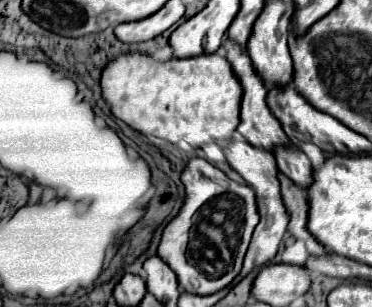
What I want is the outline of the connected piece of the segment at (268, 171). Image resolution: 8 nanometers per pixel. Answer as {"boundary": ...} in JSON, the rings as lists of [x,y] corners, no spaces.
{"boundary":[[[235,139],[231,143],[227,143],[225,147],[225,155],[227,155],[227,161],[229,165],[249,183],[249,187],[255,191],[255,197],[257,197],[257,211],[259,211],[259,223],[253,231],[253,239],[249,243],[249,249],[247,249],[247,255],[245,255],[245,261],[243,261],[243,269],[241,269],[241,275],[239,275],[239,281],[251,273],[255,267],[261,267],[265,263],[269,263],[277,249],[279,249],[279,243],[281,243],[281,237],[285,233],[285,227],[289,223],[289,215],[287,215],[287,209],[285,209],[285,203],[281,199],[281,183],[277,179],[279,175],[279,169],[277,169],[277,163],[275,163],[275,157],[273,153],[269,151],[261,151],[257,147],[251,147],[249,143],[245,143],[243,139]]]}

